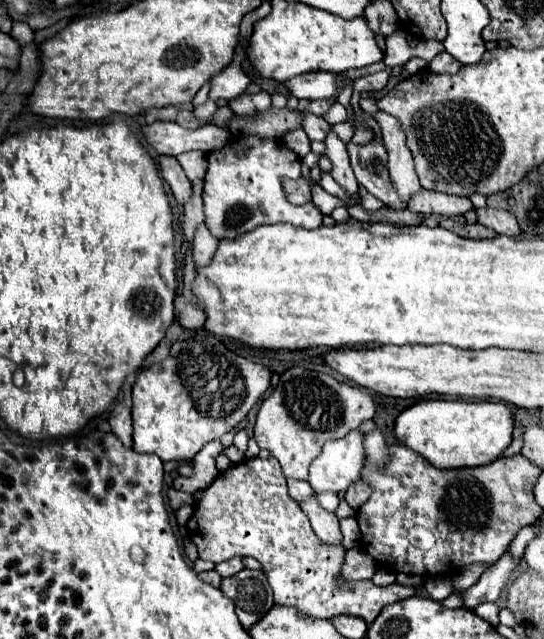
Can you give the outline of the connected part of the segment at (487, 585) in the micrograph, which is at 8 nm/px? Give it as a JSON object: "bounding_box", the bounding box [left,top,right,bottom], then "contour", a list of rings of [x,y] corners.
{"bounding_box":[459,554,517,610],"contour":[[[505,554],[493,566],[489,566],[471,588],[459,592],[461,598],[463,598],[465,608],[473,610],[475,606],[479,606],[483,602],[495,602],[515,566],[517,566],[517,562],[509,554]]]}

